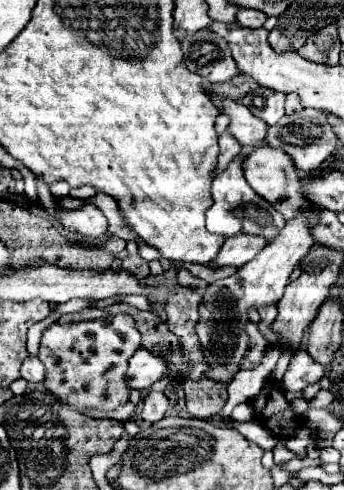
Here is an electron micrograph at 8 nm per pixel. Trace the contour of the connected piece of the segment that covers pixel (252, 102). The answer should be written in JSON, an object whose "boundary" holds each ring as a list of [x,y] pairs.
{"boundary":[[[257,87],[255,91],[247,93],[241,99],[241,103],[247,105],[251,109],[251,113],[255,117],[263,119],[267,125],[275,125],[283,117],[283,113],[285,113],[283,101],[285,101],[283,93],[267,89],[267,87]]]}

